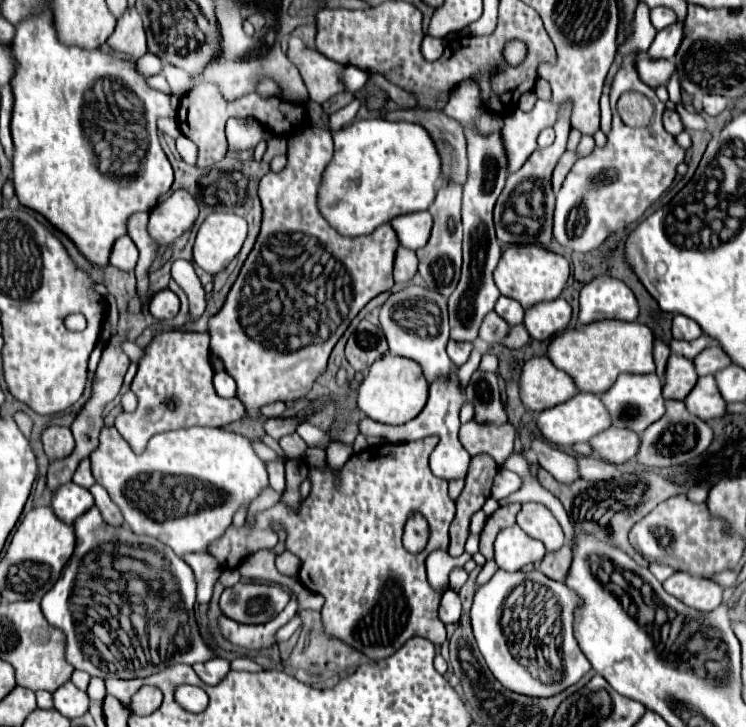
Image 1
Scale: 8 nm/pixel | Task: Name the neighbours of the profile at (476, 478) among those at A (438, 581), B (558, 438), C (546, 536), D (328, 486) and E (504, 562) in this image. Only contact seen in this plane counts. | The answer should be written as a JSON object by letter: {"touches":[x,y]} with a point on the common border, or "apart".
{"A":{"touches":[451,555]},"B":"apart","C":"apart","D":{"touches":[450,524]},"E":"apart"}

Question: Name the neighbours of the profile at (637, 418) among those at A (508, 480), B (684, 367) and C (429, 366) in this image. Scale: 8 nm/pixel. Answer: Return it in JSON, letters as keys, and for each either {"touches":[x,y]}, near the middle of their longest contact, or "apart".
{"A":"apart","B":{"touches":[661,390]},"C":"apart"}

